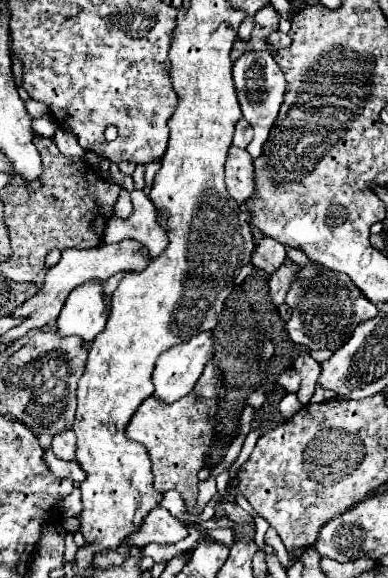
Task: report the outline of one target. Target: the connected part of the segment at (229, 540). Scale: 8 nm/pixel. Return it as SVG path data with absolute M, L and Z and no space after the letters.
M216 528L213 530L203 531L204 534L208 535L210 538L219 540L229 546L233 545L233 534L229 528Z

